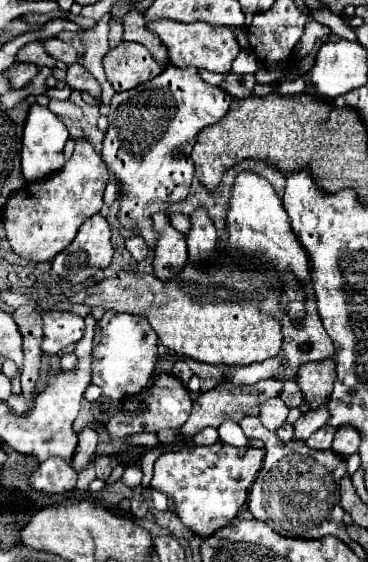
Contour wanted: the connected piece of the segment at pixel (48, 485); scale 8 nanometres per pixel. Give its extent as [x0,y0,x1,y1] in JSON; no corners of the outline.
[29,457,77,493]

